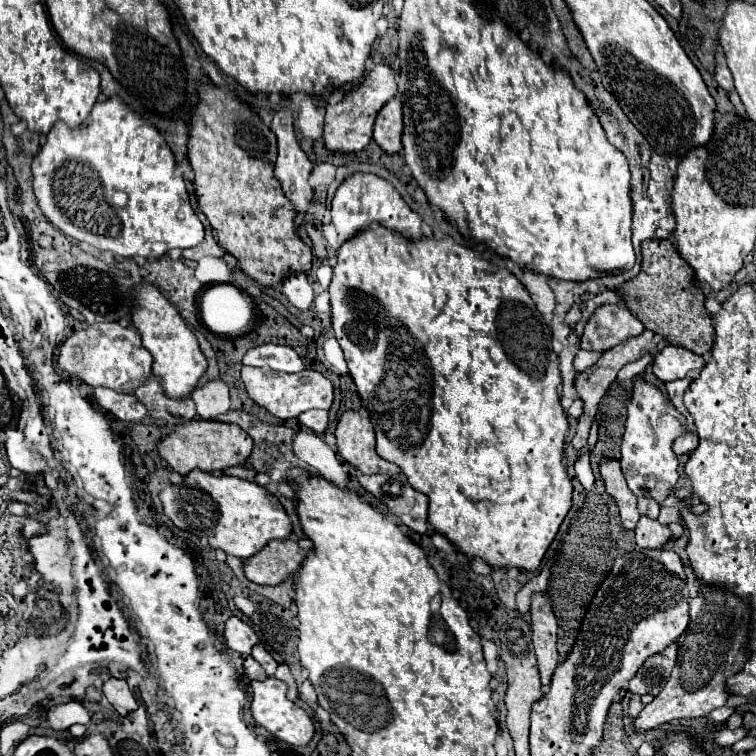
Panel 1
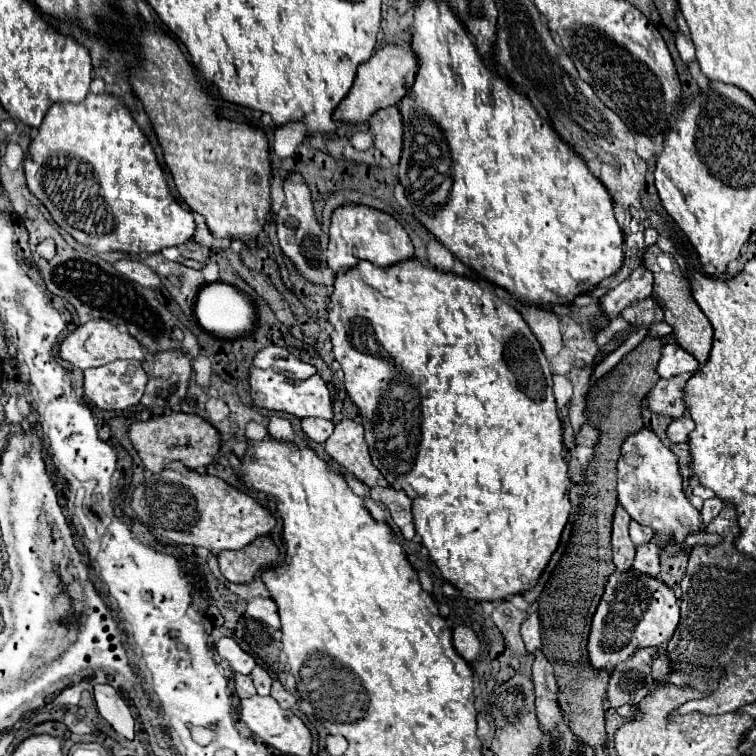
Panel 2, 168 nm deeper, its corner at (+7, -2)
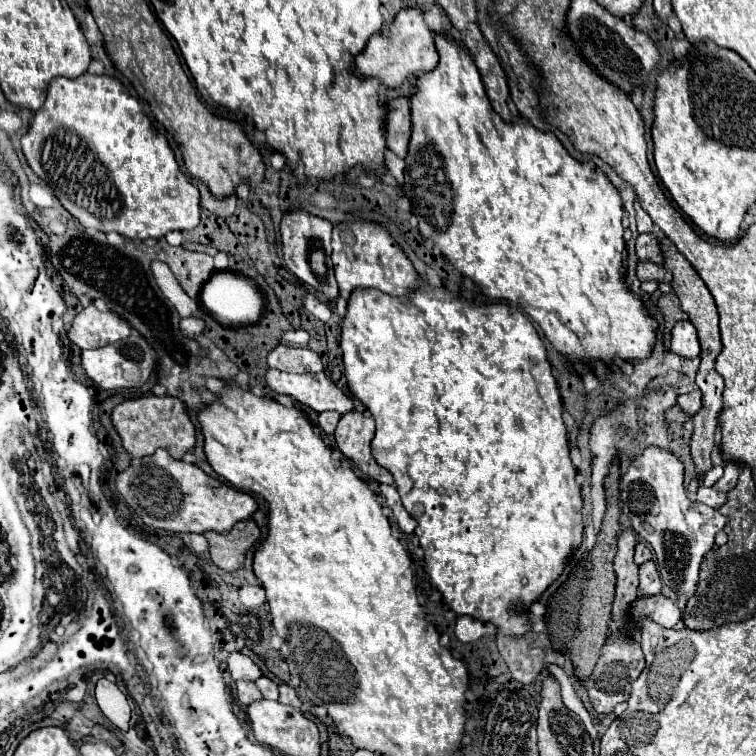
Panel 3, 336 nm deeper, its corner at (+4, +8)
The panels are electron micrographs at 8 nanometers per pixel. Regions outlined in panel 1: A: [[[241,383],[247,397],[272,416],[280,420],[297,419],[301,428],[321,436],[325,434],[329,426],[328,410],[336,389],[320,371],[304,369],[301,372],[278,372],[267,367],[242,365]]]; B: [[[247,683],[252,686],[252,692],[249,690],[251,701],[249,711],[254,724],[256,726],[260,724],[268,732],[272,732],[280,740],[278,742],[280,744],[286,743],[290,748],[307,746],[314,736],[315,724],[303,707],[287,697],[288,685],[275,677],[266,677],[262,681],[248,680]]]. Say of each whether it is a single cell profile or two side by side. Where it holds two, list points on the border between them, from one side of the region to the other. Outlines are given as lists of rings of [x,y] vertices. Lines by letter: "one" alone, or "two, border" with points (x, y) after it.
A: two, border (327, 411), (320, 408), (307, 409), (296, 418)
B: one

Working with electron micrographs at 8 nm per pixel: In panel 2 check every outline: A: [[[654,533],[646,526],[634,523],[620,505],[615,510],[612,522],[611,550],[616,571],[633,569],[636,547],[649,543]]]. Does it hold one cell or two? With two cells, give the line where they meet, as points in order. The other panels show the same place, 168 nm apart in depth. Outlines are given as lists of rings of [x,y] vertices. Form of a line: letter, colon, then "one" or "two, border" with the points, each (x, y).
A: two, border (632, 522), (628, 526), (628, 534), (630, 541), (636, 546)

